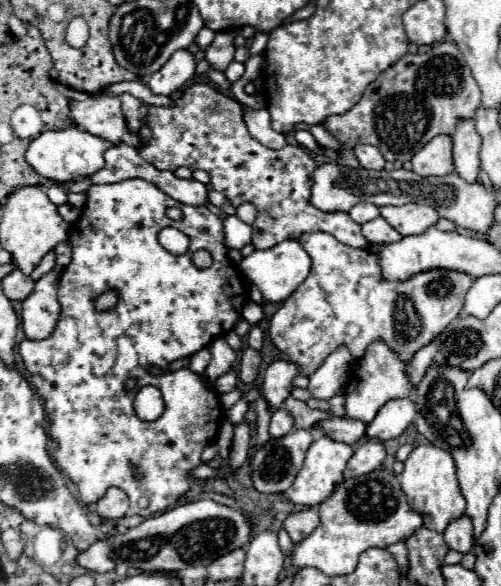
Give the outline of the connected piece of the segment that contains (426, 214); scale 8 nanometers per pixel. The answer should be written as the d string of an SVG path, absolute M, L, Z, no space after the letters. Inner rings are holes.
M408 203L404 207L382 207L380 215L396 229L400 235L418 235L428 227L434 227L440 219L438 211L428 205Z

